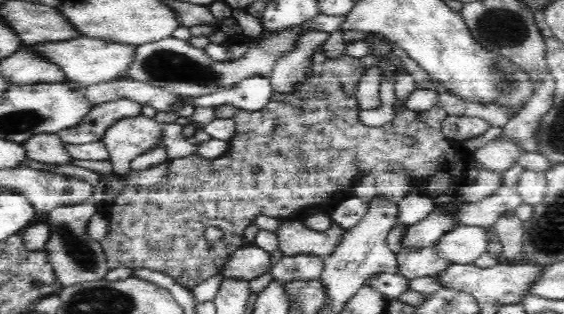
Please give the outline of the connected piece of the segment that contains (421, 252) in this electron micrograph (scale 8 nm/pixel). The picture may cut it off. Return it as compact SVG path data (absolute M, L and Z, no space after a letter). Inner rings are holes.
M431 247L402 248L396 253L398 273L407 280L420 276L438 275L452 262L441 258L438 252Z

